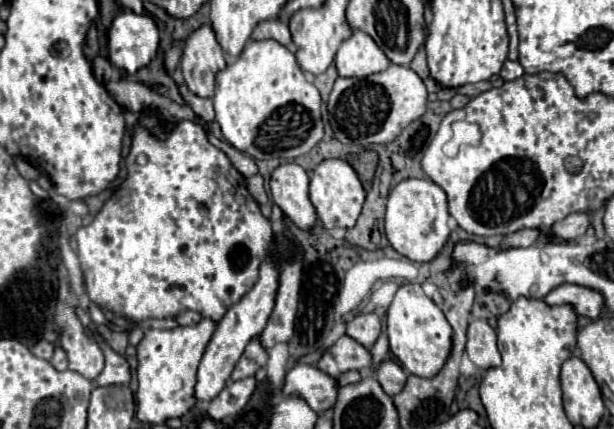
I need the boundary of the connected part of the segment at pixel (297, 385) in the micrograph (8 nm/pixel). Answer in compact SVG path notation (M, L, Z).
M300 363L286 375L284 395L290 393L298 393L316 413L320 413L334 407L338 395L338 381L314 365Z

